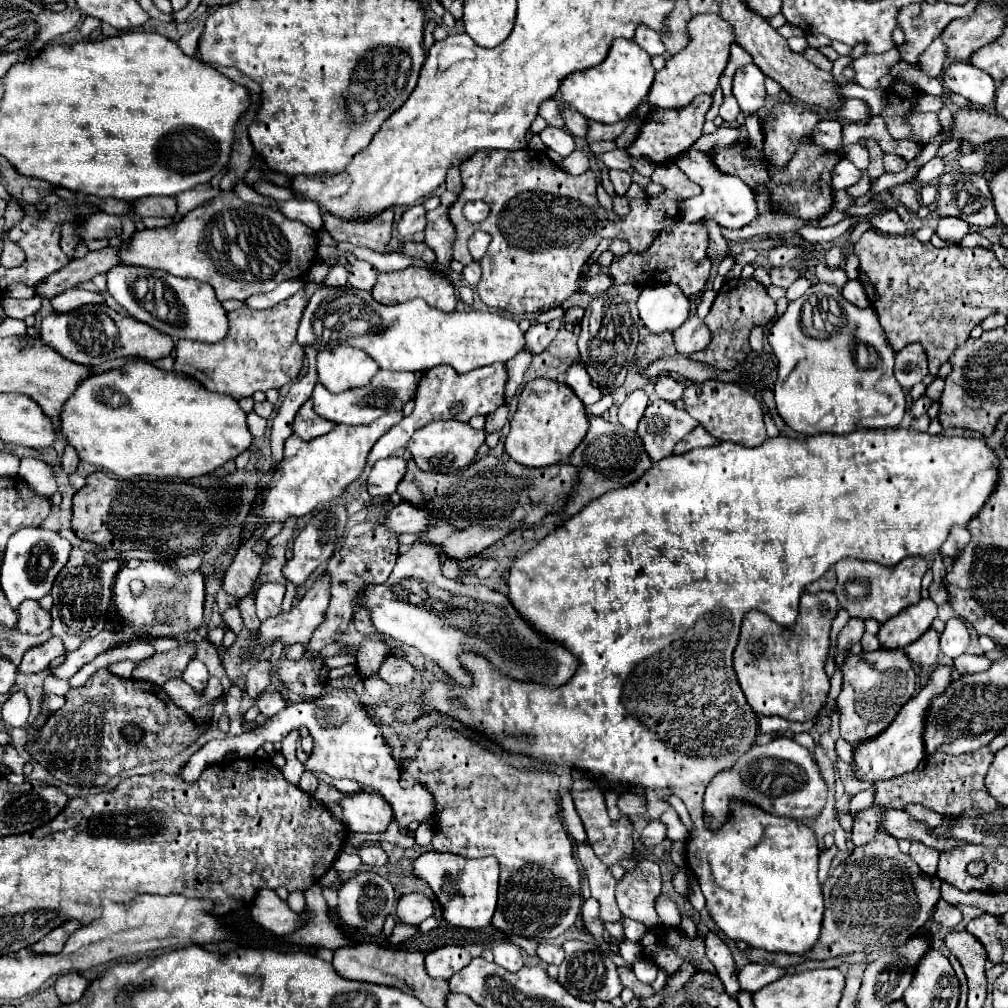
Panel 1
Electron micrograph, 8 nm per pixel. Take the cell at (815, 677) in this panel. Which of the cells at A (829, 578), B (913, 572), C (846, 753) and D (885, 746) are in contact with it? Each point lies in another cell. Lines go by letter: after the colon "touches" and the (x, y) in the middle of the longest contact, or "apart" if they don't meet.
A: touches (819, 591)
B: touches (836, 599)
C: apart
D: apart

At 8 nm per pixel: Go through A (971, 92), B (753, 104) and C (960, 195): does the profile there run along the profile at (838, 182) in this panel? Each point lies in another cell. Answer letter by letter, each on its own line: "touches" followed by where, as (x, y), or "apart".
A: apart
B: apart
C: apart

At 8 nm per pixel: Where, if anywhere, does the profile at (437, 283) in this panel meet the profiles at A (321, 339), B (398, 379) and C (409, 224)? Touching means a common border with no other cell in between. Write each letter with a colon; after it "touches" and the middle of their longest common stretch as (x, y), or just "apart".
A: touches (410, 300)
B: apart
C: apart

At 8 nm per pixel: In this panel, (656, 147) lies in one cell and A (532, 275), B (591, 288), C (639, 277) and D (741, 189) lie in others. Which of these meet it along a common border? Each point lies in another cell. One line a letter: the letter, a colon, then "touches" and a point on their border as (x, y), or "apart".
A: touches (664, 162)
B: apart
C: apart
D: touches (681, 152)

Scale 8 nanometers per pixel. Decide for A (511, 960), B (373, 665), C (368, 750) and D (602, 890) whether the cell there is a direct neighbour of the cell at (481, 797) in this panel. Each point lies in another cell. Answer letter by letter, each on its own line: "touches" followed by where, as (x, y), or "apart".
A: touches (517, 946)
B: apart
C: touches (414, 785)
D: touches (578, 860)

